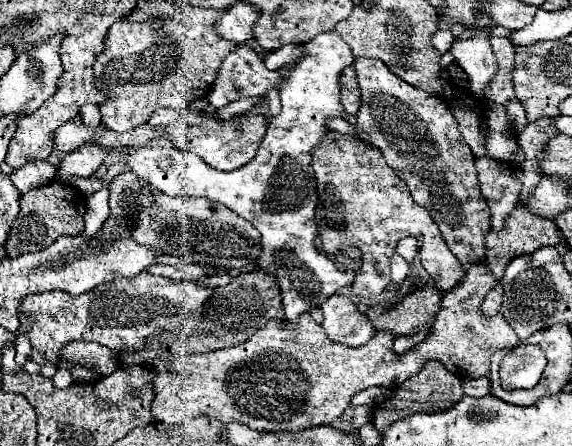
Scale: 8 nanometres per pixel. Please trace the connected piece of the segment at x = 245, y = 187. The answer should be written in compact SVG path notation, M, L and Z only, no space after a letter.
M334 30L312 38L312 42L304 44L304 52L306 58L294 66L284 86L280 86L282 114L270 120L256 156L240 170L218 172L192 152L162 146L130 148L124 156L128 170L160 192L218 200L244 220L250 220L262 234L262 252L256 258L256 268L270 274L280 288L288 322L312 306L324 304L344 286L350 286L350 276L314 246L314 238L318 236L314 222L318 192L312 174L312 154L330 132L328 120L338 116L346 118L346 110L340 104L340 76L342 70L354 62L354 56Z

